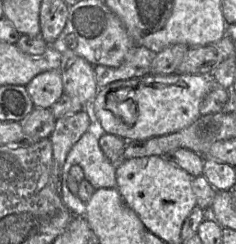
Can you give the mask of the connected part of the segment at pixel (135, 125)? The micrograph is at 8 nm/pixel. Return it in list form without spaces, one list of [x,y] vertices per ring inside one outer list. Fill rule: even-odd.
[[[212,74],[201,75],[146,75],[129,80],[121,80],[108,84],[98,90],[90,103],[89,110],[94,118],[94,126],[104,133],[114,134],[125,141],[143,141],[180,131],[194,123],[200,114],[200,105],[204,97],[214,87]],[[109,92],[118,94],[116,101],[124,107],[124,116],[116,115],[106,109]]]

